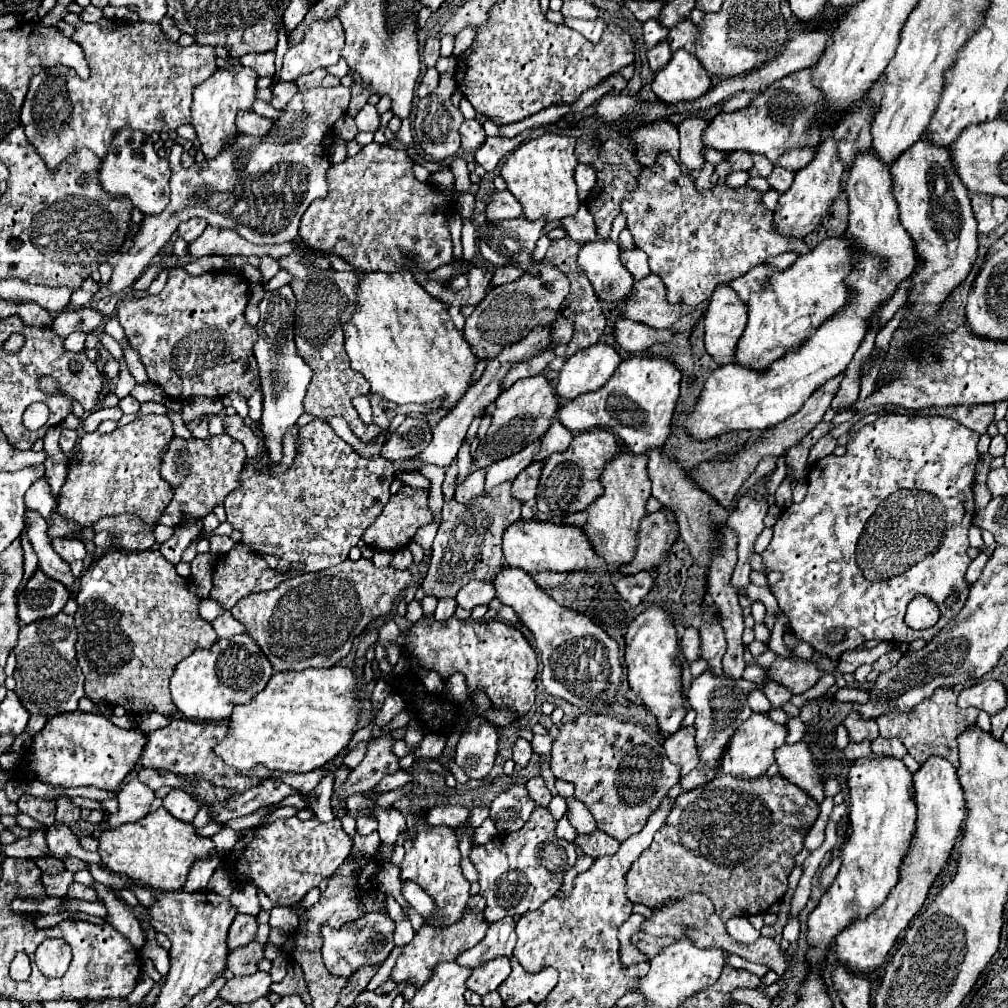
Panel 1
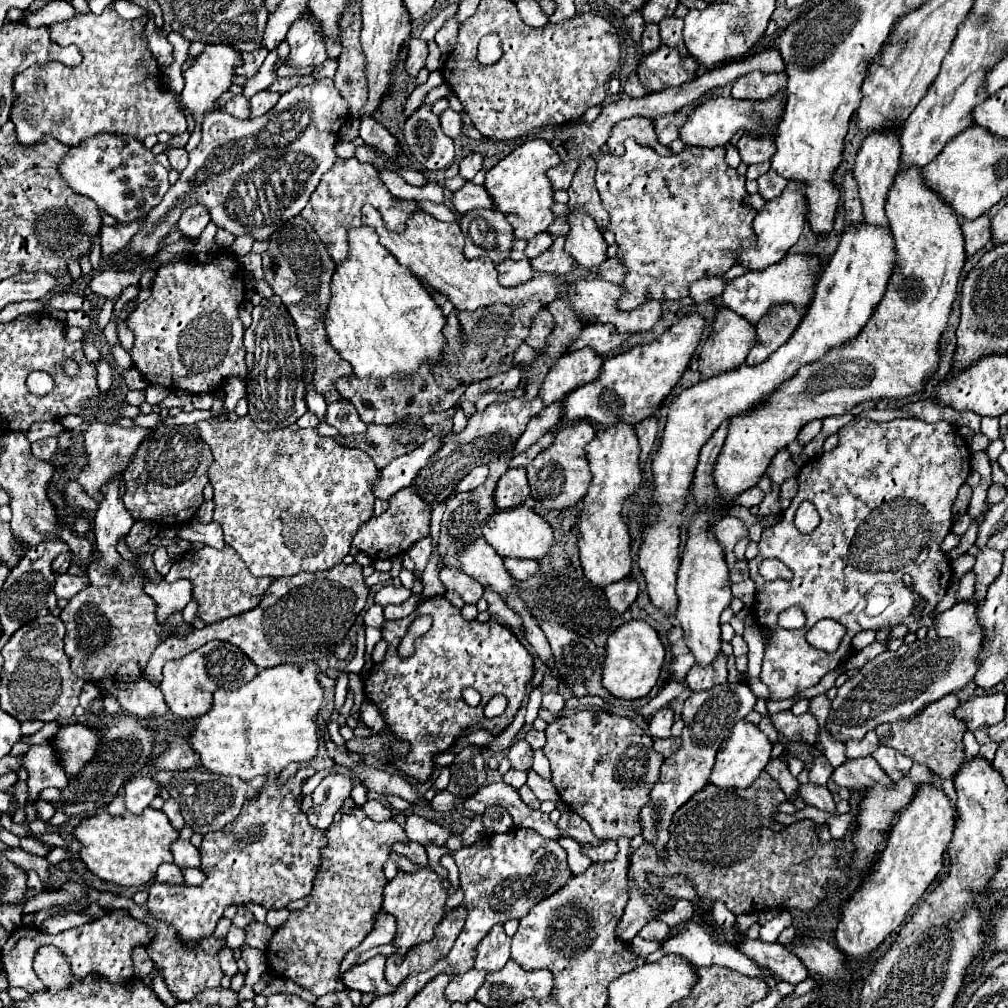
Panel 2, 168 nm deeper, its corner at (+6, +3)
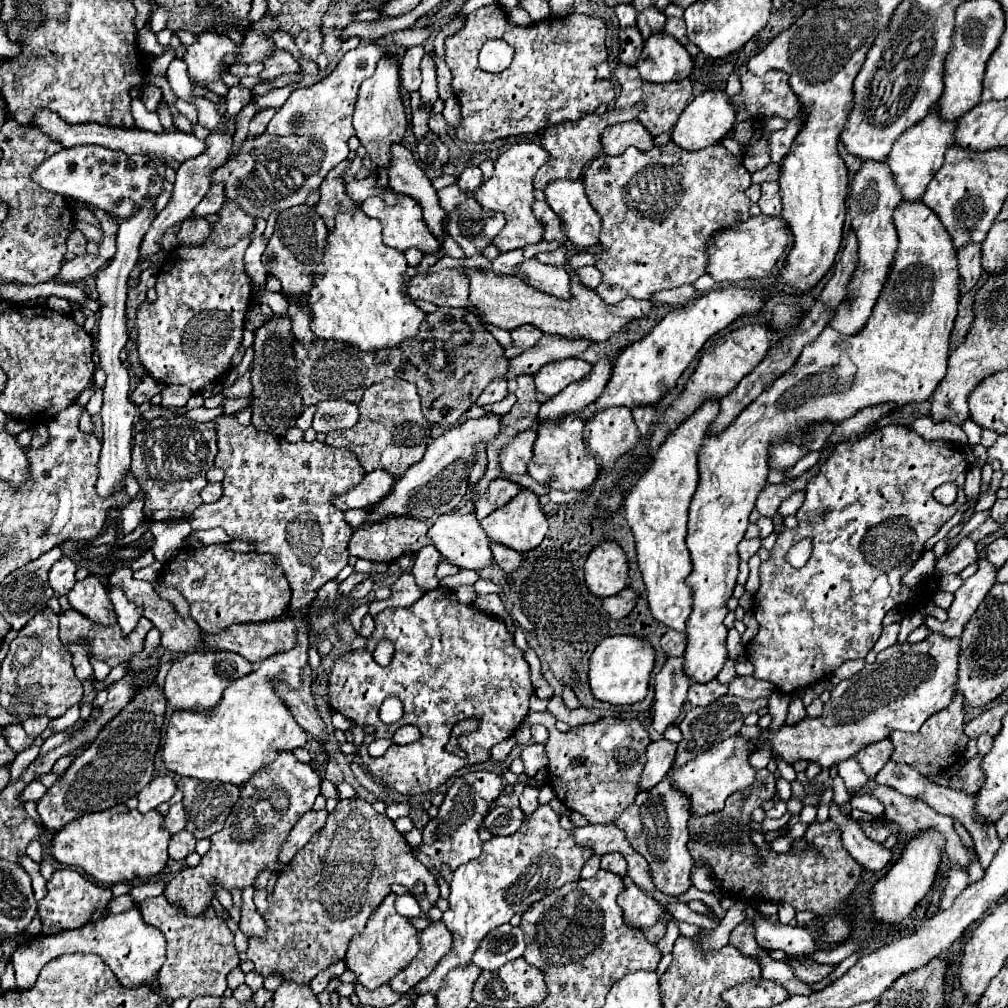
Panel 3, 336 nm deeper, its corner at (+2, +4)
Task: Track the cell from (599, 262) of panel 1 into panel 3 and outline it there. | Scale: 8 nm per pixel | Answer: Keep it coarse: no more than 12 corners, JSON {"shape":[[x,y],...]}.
{"shape":[[582,180],[544,188],[576,248],[596,244],[600,216]]}

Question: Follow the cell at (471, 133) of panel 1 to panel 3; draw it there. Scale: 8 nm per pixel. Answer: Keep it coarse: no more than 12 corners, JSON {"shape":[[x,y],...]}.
{"shape":[[430,114],[428,128],[434,134],[446,132],[442,114]]}

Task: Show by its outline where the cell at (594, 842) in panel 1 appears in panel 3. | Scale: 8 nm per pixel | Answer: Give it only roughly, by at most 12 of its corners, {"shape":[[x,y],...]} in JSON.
{"shape":[[616,852],[602,858],[602,868],[626,876],[626,862]]}

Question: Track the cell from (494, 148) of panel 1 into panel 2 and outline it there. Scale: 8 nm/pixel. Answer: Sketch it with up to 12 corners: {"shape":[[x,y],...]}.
{"shape":[[468,153],[460,163],[460,175],[466,181],[482,169],[484,155]]}

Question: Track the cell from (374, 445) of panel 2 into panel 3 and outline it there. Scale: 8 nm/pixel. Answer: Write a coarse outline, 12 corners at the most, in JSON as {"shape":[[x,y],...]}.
{"shape":[[372,384],[354,428],[328,432],[364,472],[402,476],[424,456],[430,424],[416,386]]}

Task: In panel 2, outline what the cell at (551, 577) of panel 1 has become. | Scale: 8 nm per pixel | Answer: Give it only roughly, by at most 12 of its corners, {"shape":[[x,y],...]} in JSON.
{"shape":[[504,559],[510,575],[518,581],[538,571],[536,561]]}

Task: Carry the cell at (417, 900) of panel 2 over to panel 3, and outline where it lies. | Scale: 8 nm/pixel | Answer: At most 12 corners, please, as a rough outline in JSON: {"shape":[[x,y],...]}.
{"shape":[[388,894],[352,938],[346,968],[366,990],[420,950],[418,930]]}

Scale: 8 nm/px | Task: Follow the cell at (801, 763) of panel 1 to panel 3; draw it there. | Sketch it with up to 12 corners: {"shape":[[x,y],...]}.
{"shape":[[838,804],[830,820],[842,828],[842,842],[850,856],[866,870],[880,872],[892,860],[892,850],[870,840],[852,816]]}

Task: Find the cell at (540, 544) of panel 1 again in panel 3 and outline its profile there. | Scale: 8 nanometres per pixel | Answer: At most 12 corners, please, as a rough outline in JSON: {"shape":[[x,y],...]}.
{"shape":[[522,488],[480,522],[490,540],[528,552],[544,540],[538,496]]}

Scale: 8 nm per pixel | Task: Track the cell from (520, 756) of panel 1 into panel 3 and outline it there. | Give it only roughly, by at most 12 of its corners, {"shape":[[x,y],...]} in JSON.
{"shape":[[530,744],[522,750],[526,774],[532,778],[548,766],[542,744]]}

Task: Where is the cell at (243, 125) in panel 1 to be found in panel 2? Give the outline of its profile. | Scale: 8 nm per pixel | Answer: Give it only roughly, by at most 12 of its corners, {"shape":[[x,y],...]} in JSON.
{"shape":[[244,95],[224,105],[230,115],[248,119],[250,101]]}

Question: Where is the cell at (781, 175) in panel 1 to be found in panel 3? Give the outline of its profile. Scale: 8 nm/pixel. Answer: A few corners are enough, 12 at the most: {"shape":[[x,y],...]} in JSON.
{"shape":[[764,182],[758,206],[766,216],[782,210],[778,182]]}

